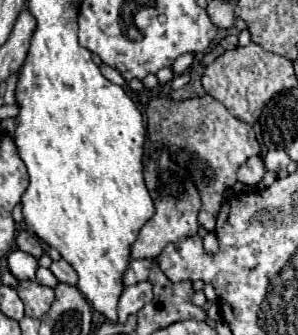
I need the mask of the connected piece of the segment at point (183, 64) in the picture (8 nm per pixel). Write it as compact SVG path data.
M181 55L175 63L173 63L173 67L171 67L171 71L173 71L173 75L181 75L181 73L185 73L189 67L191 67L191 63L193 63L193 55Z

